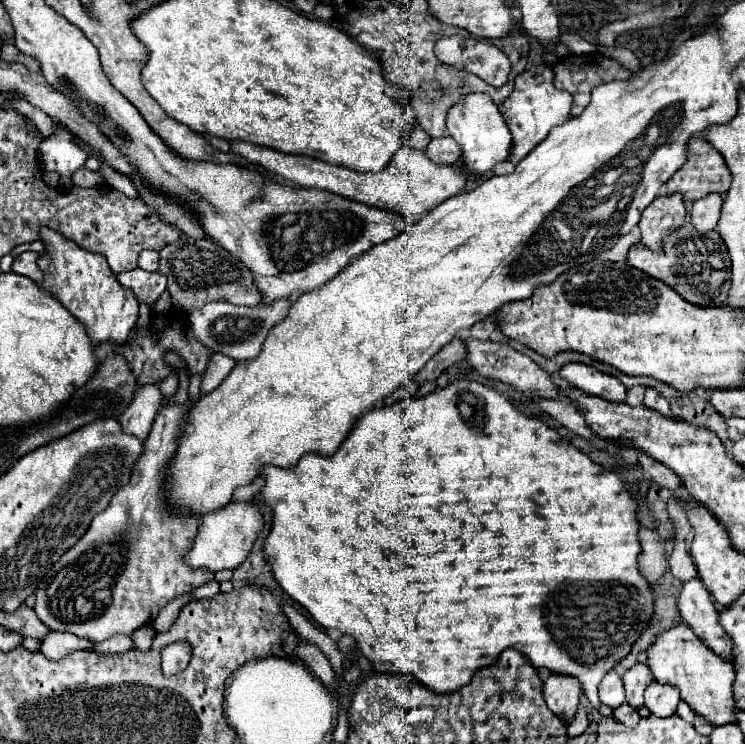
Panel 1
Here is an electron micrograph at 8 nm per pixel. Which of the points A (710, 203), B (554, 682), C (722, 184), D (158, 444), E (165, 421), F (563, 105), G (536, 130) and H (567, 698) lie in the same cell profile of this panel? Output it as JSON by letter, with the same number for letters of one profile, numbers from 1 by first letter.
{"A":1,"B":2,"C":3,"D":4,"E":4,"F":5,"G":5,"H":2}

